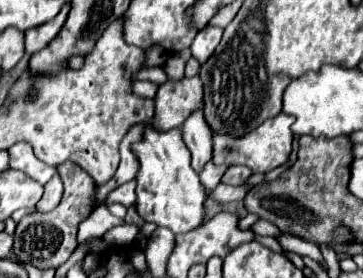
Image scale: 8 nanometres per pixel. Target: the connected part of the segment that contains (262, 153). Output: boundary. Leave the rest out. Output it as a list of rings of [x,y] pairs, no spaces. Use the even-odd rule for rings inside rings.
[[[280,113],[278,117],[266,119],[260,127],[256,127],[254,131],[250,131],[248,135],[240,137],[240,139],[232,139],[232,137],[224,137],[224,135],[216,135],[214,137],[214,163],[224,163],[224,165],[248,165],[252,167],[254,173],[266,173],[276,169],[278,165],[286,163],[290,157],[290,149],[292,149],[292,117],[288,117],[286,113]]]

